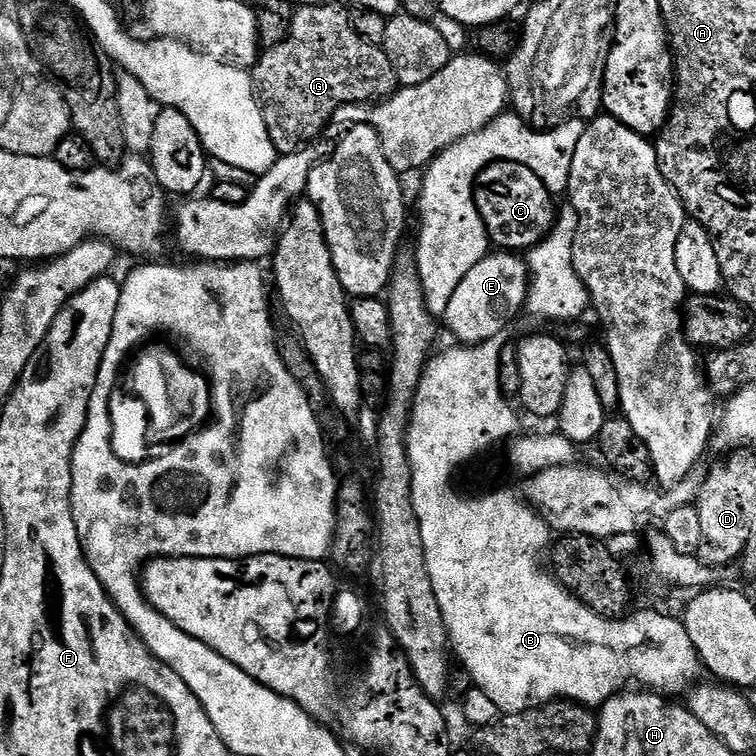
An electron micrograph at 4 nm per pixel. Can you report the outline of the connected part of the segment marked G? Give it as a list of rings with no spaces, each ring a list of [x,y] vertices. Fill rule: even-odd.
[[[308,4],[305,8],[297,7],[292,13],[292,25],[288,30],[288,36],[282,42],[278,42],[278,46],[267,49],[267,51],[257,59],[254,67],[251,69],[250,75],[252,85],[256,88],[256,99],[259,100],[260,109],[266,118],[266,130],[274,142],[277,153],[280,154],[294,152],[297,148],[315,141],[312,139],[323,130],[324,123],[326,123],[343,104],[364,104],[363,106],[368,106],[373,102],[388,99],[398,88],[398,81],[394,74],[394,66],[390,66],[390,58],[386,58],[383,47],[379,44],[371,44],[363,40],[354,30],[351,15],[349,15],[347,11],[343,12],[336,4]]]

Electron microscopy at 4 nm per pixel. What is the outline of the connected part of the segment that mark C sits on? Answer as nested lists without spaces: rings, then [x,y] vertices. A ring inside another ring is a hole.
[[[509,160],[488,165],[477,174],[471,191],[480,215],[484,217],[489,241],[500,250],[527,250],[541,244],[552,229],[554,196],[546,190],[542,178],[538,178],[534,170],[524,172],[526,166],[512,168],[512,165],[514,162]],[[484,176],[488,176],[488,180],[484,180]]]

